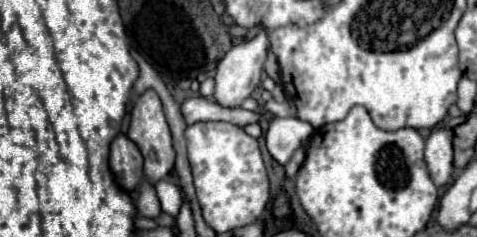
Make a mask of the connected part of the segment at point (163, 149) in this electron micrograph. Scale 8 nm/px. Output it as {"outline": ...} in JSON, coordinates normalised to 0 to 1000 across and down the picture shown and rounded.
{"outline":[[[304,380],[279,464],[275,464],[275,515],[270,515],[270,557],[266,574],[291,616],[296,650],[300,650],[300,726],[304,743],[317,759],[317,768],[329,768],[329,759],[342,759],[350,751],[358,726],[363,726],[363,692],[367,692],[367,641],[363,641],[363,608],[358,608],[358,557],[354,557],[354,532],[350,532],[350,506],[346,506],[346,481],[342,481],[342,447],[338,447],[338,422],[333,405],[325,397],[325,380]]]}

